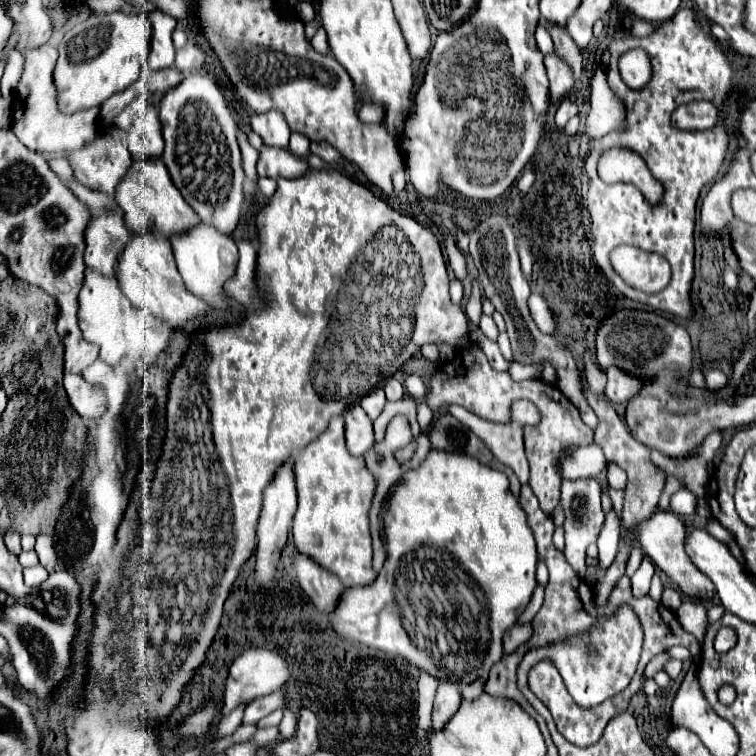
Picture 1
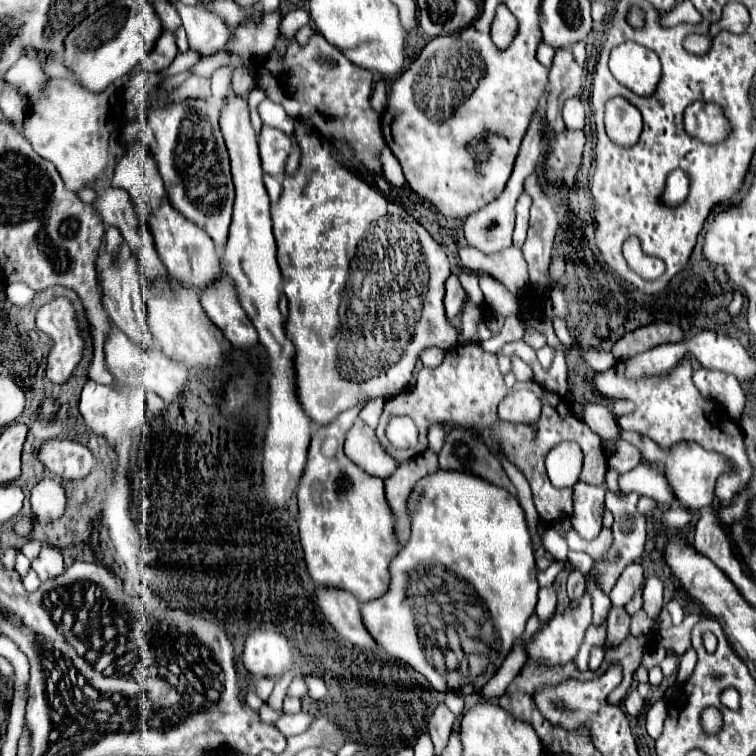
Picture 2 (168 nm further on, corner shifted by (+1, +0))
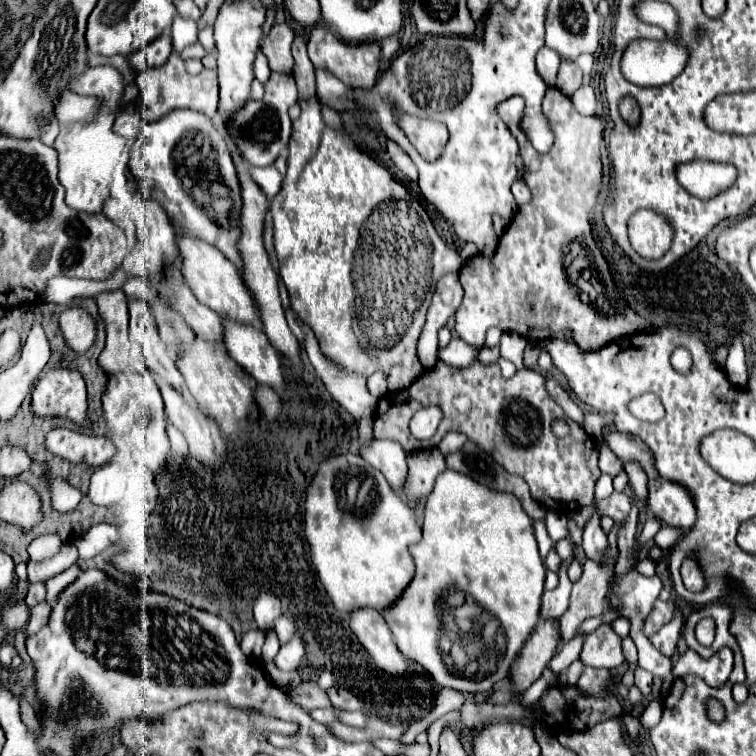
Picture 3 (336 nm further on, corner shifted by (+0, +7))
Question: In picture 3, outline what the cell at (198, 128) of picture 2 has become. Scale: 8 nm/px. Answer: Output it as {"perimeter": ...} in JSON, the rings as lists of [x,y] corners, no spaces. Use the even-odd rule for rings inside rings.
{"perimeter":[[[173,110],[157,122],[145,122],[139,140],[132,148],[129,169],[136,179],[137,188],[143,190],[145,198],[153,198],[165,208],[175,228],[179,228],[183,234],[193,234],[215,244],[233,264],[237,264],[237,268],[241,268],[241,256],[235,252],[241,210],[237,172],[231,160],[229,146],[219,128],[213,126],[213,120],[209,116],[195,110]]]}

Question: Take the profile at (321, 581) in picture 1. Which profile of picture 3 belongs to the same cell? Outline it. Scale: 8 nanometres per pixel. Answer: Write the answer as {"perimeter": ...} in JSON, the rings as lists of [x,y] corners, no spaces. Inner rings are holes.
{"perimeter":[[[357,608],[347,614],[349,626],[359,638],[359,642],[365,646],[365,650],[373,656],[375,664],[389,672],[389,674],[401,674],[405,672],[407,664],[403,654],[399,654],[399,648],[393,642],[393,636],[383,620],[383,616],[375,608]]]}

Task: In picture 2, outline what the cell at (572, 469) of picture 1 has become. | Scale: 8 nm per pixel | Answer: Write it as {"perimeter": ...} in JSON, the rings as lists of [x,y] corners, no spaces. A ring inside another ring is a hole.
{"perimeter":[[[564,441],[546,457],[548,477],[554,487],[574,487],[582,471],[582,451],[576,443]]]}

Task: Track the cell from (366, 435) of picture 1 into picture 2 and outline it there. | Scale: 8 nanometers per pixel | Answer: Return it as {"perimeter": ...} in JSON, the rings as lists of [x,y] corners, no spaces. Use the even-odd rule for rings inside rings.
{"perimeter":[[[356,421],[346,433],[344,453],[358,467],[368,471],[368,475],[374,475],[380,479],[388,479],[398,467],[398,463],[378,443],[374,429],[370,429],[364,421]]]}

